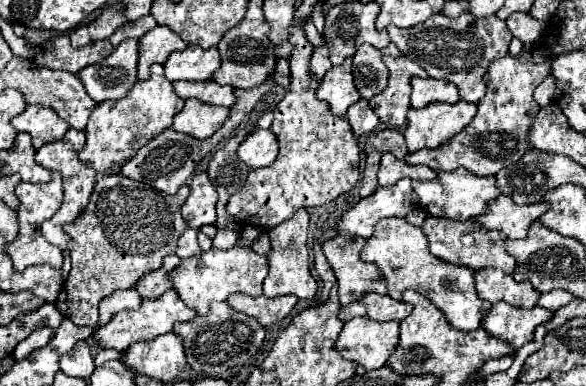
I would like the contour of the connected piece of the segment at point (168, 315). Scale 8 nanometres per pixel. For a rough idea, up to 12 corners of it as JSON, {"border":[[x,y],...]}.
{"border":[[177,291],[119,311],[93,333],[103,347],[127,351],[171,333],[197,311]]}

